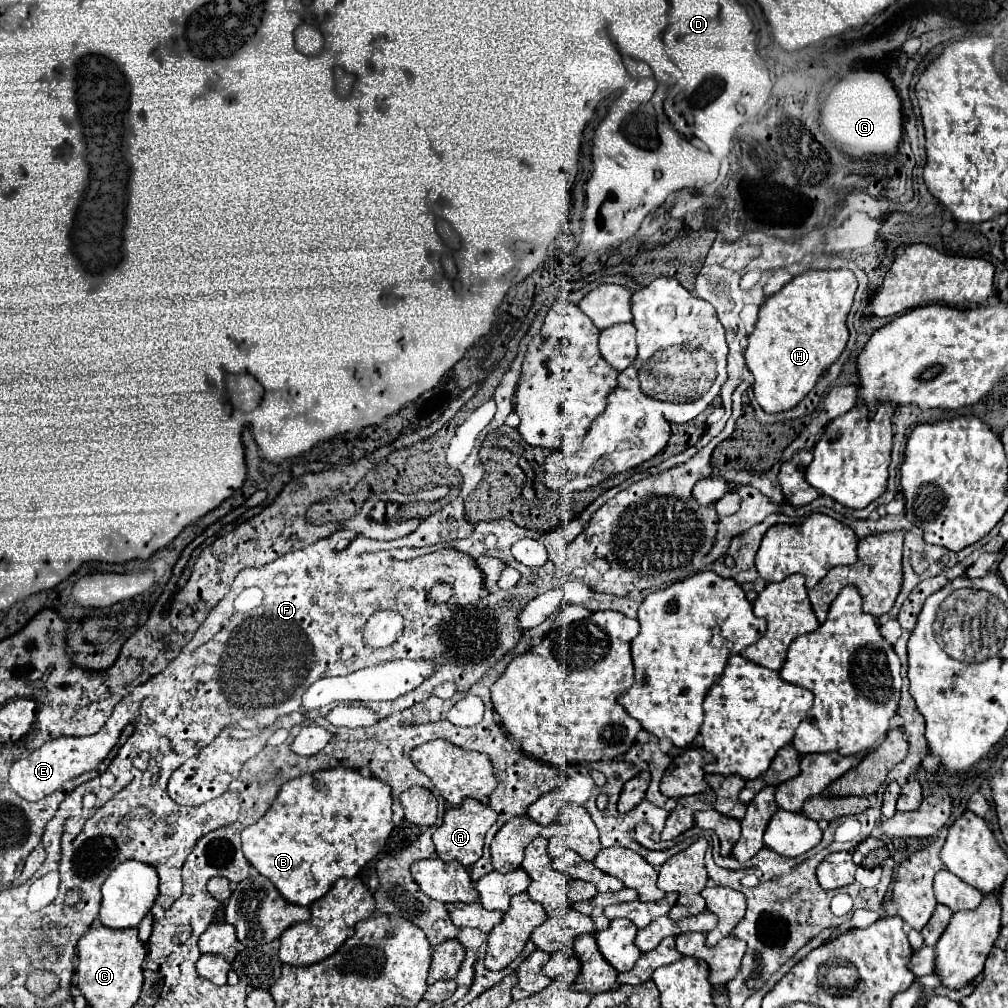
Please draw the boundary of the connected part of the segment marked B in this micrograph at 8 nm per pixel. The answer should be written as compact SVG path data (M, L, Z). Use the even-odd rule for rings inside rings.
M336 767L306 773L282 785L272 807L254 825L242 831L242 851L260 875L268 877L280 895L294 905L310 905L340 877L354 877L384 847L394 829L390 787L376 777L364 777L356 769Z

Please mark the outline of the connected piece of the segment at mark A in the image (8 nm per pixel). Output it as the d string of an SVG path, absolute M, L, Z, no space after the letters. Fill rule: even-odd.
M466 799L458 809L448 809L444 815L442 825L434 831L432 839L436 845L436 853L442 861L458 861L464 867L474 865L482 857L484 847L484 835L486 831L496 823L496 811L490 805L484 805L476 799Z

